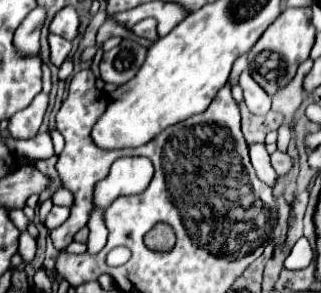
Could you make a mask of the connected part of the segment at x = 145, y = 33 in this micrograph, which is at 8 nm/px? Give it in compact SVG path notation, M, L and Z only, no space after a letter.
M145 18L145 20L141 20L141 22L137 22L131 30L137 34L137 36L141 36L141 38L147 38L147 40L157 40L157 32L155 32L155 26L157 26L157 22L153 20L153 18Z

